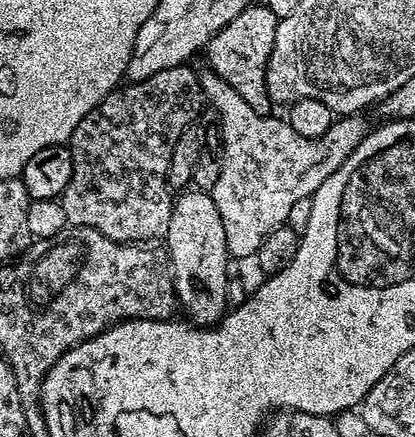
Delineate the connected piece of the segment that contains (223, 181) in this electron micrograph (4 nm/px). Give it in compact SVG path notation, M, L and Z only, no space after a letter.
M211 69L199 72L200 89L205 100L212 102L211 110L220 124L222 144L222 173L210 192L218 213L222 216L222 225L226 228L226 249L233 260L255 255L256 251L274 233L274 229L285 226L290 217L290 209L297 201L311 199L313 193L333 175L350 157L350 153L360 144L366 127L356 117L340 117L333 122L332 128L321 139L307 139L298 133L283 118L272 119L268 115L259 115L235 92L226 81Z

